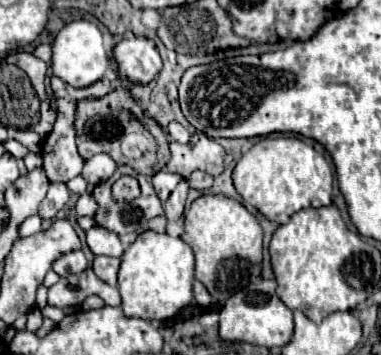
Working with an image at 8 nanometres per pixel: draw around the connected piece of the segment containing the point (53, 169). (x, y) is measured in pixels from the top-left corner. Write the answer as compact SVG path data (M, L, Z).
M51 76L49 78L49 84L55 92L55 98L57 98L57 120L53 124L53 132L41 142L41 160L43 160L43 170L49 178L49 182L69 182L71 178L79 176L81 170L83 170L83 164L85 160L79 156L77 152L77 146L75 146L75 128L73 128L73 114L75 114L75 106L77 106L77 100L83 100L83 98L101 98L105 96L109 90L111 90L111 82L109 78L101 78L97 80L97 84L91 84L91 86L85 86L85 88L73 88L69 84L65 84L61 78L57 76Z

